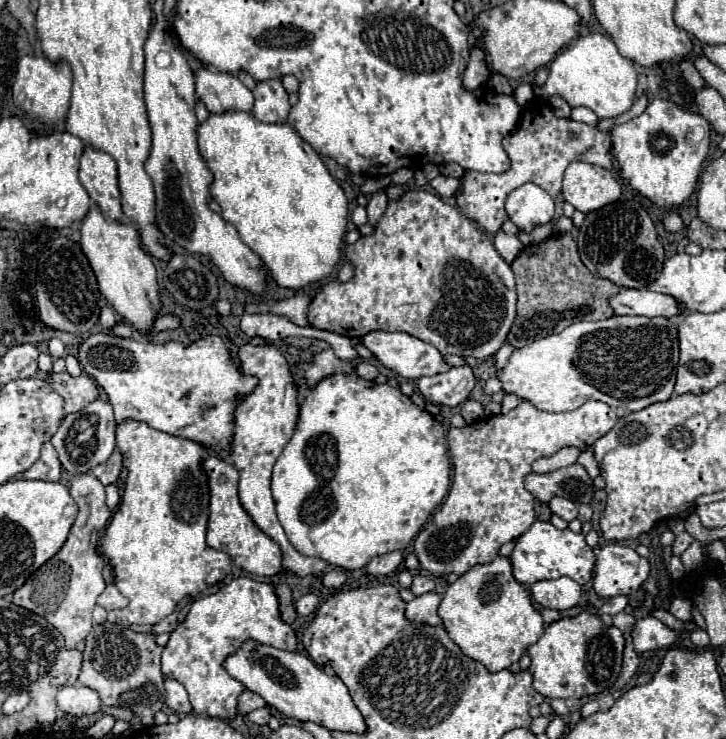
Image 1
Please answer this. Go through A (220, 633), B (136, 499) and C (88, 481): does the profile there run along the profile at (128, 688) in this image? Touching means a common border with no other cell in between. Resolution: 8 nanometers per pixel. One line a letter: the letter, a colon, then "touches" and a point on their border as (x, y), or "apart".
A: touches (160, 663)
B: touches (117, 623)
C: touches (87, 634)

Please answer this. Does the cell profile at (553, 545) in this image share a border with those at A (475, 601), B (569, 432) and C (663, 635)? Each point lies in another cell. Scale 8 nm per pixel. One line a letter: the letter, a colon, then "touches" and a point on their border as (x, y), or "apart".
A: touches (513, 575)
B: touches (525, 530)
C: apart

